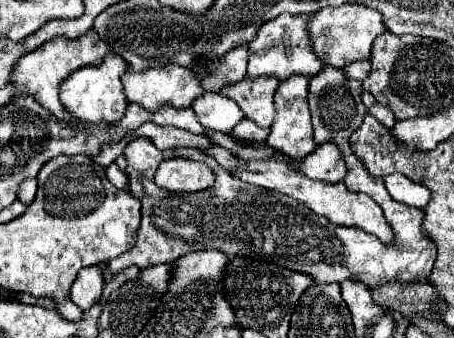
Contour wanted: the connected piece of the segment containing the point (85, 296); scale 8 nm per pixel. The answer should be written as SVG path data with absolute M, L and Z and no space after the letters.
M101 264L83 268L77 276L77 280L73 282L73 302L81 308L87 310L91 308L95 302L99 302L101 298L101 290L103 290L103 276L101 276Z

